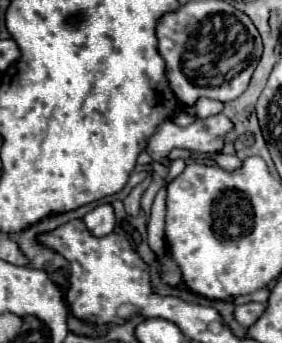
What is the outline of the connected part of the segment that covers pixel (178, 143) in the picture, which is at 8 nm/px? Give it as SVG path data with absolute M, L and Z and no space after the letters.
M222 113L198 119L196 123L188 127L176 127L172 123L160 123L160 127L154 131L154 135L148 141L148 155L154 161L170 165L170 159L166 159L166 153L174 147L196 151L196 153L208 153L222 147L222 137L232 129L232 123Z

